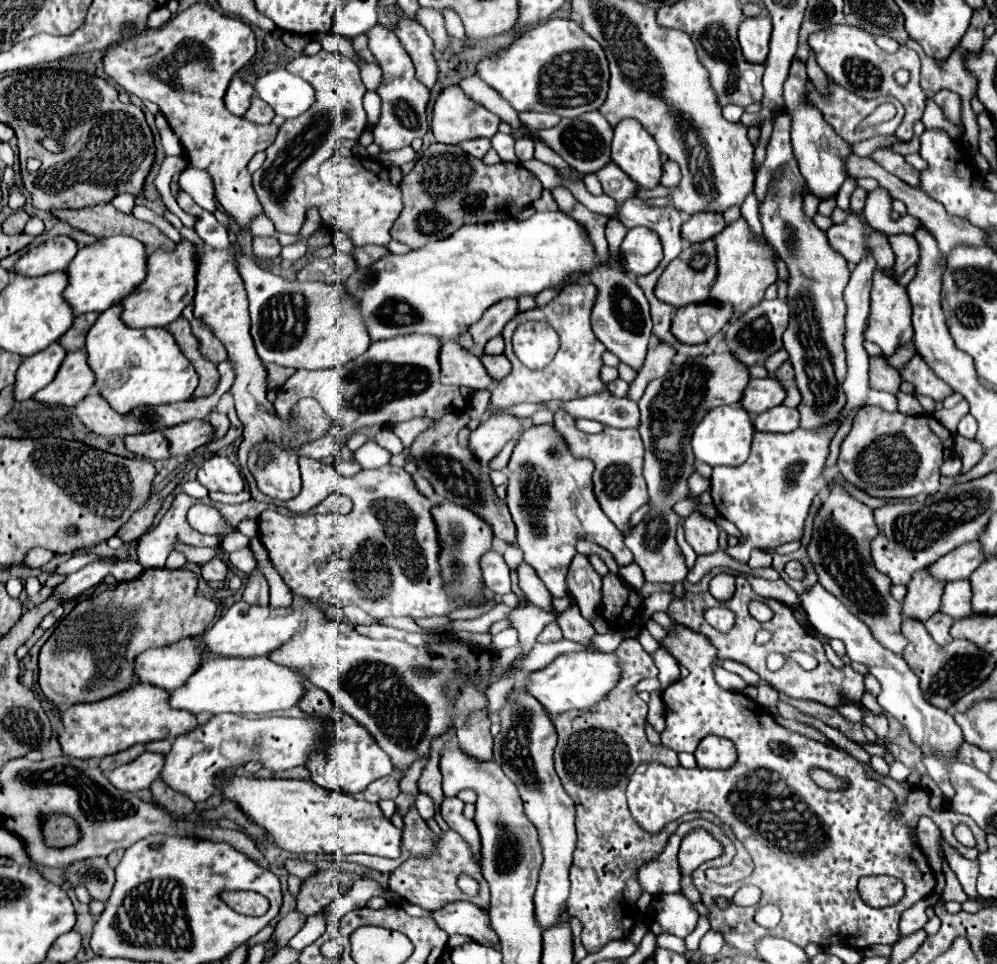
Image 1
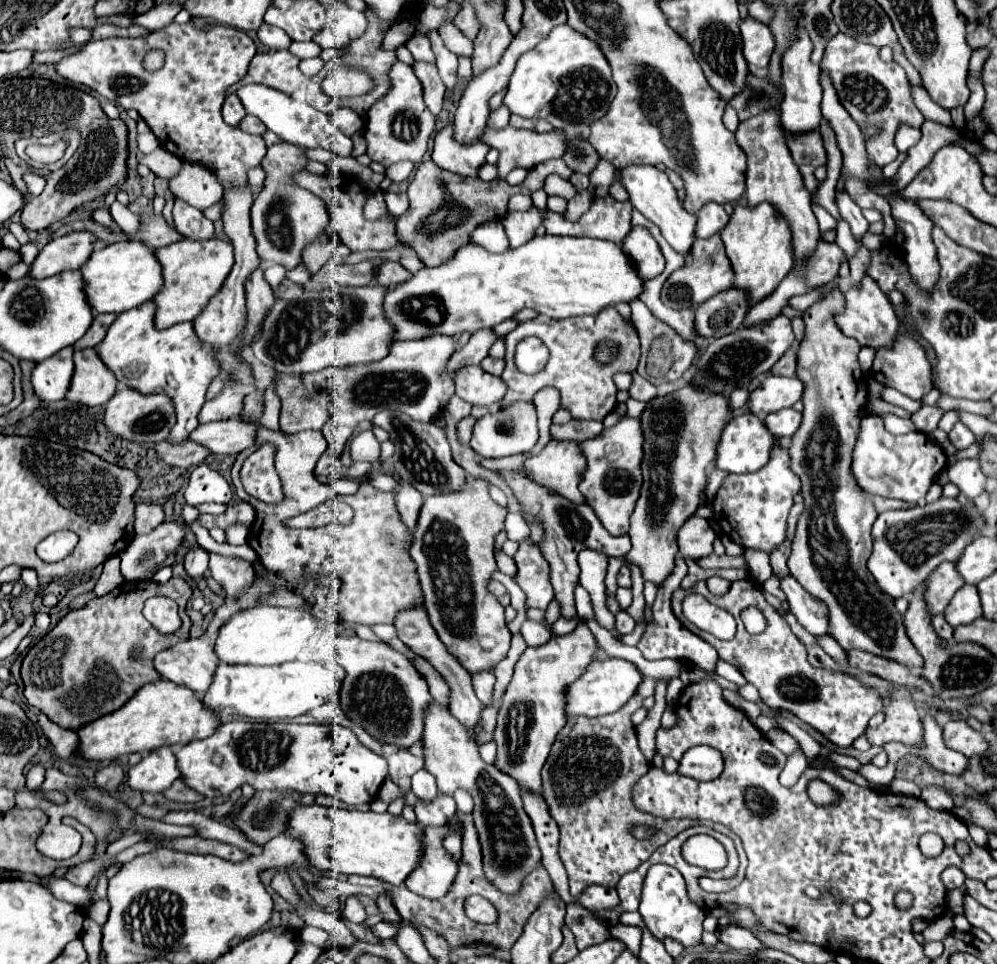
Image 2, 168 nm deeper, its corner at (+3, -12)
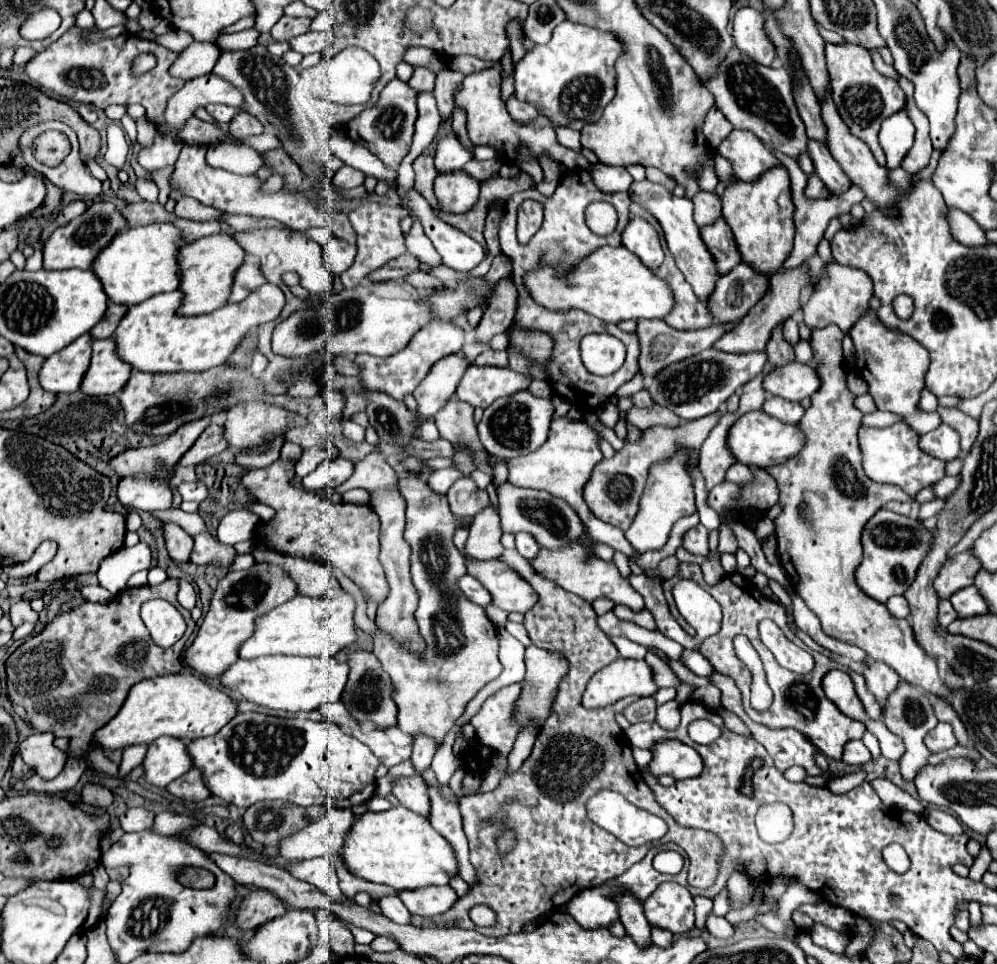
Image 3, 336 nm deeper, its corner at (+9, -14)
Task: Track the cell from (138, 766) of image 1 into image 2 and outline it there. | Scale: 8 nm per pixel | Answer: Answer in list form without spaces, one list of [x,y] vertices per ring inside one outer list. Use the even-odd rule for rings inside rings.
[[[169,745],[161,749],[153,749],[147,753],[137,765],[129,767],[129,787],[143,793],[161,793],[169,789],[169,785],[179,779],[177,757]]]

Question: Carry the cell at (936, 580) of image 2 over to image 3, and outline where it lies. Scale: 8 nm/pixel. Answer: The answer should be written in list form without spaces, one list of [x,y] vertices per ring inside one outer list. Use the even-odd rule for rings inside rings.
[[[963,551],[955,557],[949,557],[939,569],[939,575],[933,583],[939,601],[945,601],[955,591],[973,585],[973,577],[977,571],[979,571],[979,563],[975,563],[975,557],[971,555],[971,551]]]

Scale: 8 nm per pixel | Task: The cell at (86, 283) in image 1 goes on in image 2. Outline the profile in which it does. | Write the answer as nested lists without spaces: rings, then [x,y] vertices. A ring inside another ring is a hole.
[[[119,241],[97,249],[89,261],[81,267],[83,279],[87,281],[85,293],[91,307],[97,313],[123,313],[129,309],[139,307],[141,303],[153,299],[163,285],[163,271],[161,263],[155,257],[155,251],[145,245],[143,241]]]

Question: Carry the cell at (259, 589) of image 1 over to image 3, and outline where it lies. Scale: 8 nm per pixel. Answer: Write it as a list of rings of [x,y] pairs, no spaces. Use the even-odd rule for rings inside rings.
[[[201,533],[193,537],[195,547],[191,551],[191,563],[195,565],[213,565],[223,571],[231,571],[235,561],[235,549],[231,545],[223,545],[213,539],[209,533]]]

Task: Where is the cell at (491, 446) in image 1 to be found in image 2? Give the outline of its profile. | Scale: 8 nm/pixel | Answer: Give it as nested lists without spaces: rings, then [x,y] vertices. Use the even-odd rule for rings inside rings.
[[[517,401],[517,405],[509,405],[509,409],[497,409],[481,417],[473,429],[471,447],[475,453],[483,457],[509,457],[531,451],[539,441],[537,429],[537,411],[529,401]]]

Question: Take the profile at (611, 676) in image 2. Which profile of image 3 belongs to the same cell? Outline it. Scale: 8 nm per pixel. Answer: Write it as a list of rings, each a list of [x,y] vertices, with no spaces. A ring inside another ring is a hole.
[[[617,659],[591,677],[581,703],[585,709],[601,709],[627,695],[649,697],[655,691],[657,685],[651,679],[651,667],[645,661]]]

